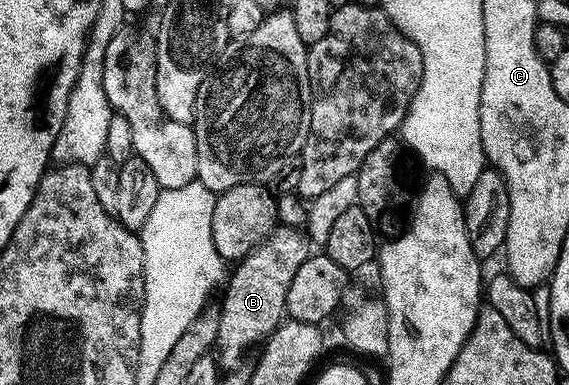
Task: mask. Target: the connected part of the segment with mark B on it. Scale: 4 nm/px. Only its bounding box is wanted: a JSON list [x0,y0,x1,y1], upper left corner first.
[215,226,311,368]

